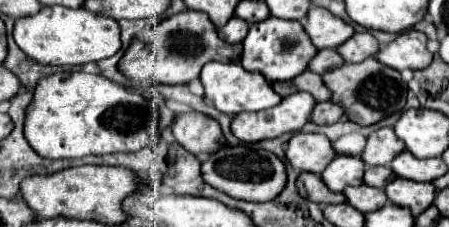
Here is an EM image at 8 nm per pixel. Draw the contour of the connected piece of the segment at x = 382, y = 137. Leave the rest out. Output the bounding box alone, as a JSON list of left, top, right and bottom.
[361,127,405,165]

